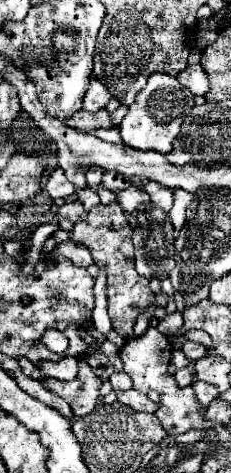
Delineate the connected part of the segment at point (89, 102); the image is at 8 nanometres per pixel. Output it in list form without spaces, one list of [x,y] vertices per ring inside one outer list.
[[[92,76],[92,82],[90,82],[90,88],[84,96],[84,104],[82,104],[82,110],[86,112],[94,112],[94,110],[100,110],[104,108],[108,102],[110,102],[112,94],[108,92],[108,88],[96,80],[96,76]]]

